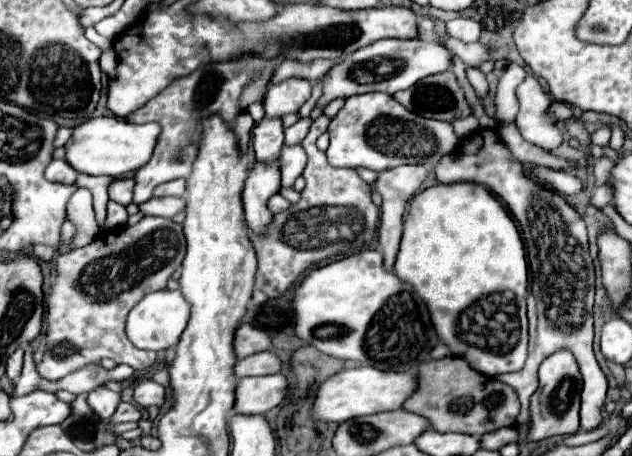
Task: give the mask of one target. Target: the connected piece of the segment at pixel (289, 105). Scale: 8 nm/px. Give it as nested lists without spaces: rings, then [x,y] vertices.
[[[287,79],[269,87],[263,101],[265,117],[285,117],[289,113],[297,113],[311,96],[311,91],[312,83],[305,79]]]

